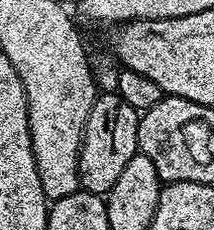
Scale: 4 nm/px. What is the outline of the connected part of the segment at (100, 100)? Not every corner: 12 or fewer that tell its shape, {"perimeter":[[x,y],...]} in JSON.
{"perimeter":[[118,93],[95,100],[79,186],[106,197],[139,150],[140,112]]}

